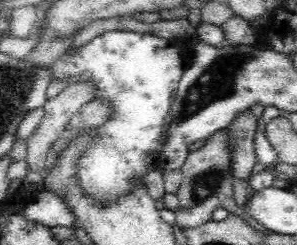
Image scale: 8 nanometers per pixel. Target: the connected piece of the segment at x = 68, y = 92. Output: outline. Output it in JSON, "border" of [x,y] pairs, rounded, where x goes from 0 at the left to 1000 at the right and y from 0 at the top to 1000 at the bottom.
{"border":[[[303,339],[232,347],[205,380],[148,420],[152,478],[138,482],[125,527],[88,567],[94,682],[141,706],[168,600],[215,539],[215,518],[279,424],[313,412],[320,355]]]}

